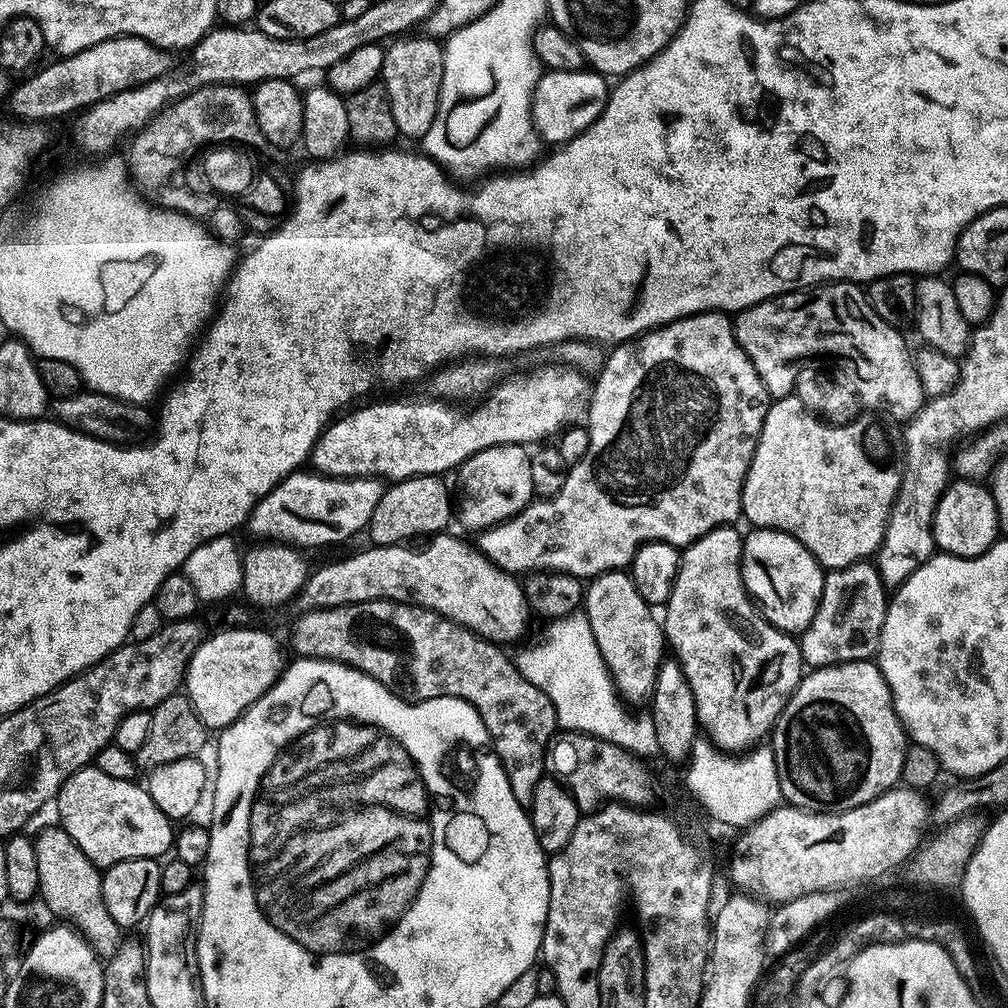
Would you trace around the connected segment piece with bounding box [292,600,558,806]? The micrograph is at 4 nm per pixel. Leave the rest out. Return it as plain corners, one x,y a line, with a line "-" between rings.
367,600
337,608
315,608
312,612
300,612
292,628
292,648
300,658
336,660
359,672
373,676
397,696
413,702
429,700
431,696
462,698
478,710
486,726
492,746
506,770
510,790
522,805
529,805
534,798
534,786
546,774
546,757
557,735
558,727
554,706
550,698
517,670
513,657
507,656
501,645
483,640
469,628
455,624
447,616
439,616
419,604
400,604
396,600

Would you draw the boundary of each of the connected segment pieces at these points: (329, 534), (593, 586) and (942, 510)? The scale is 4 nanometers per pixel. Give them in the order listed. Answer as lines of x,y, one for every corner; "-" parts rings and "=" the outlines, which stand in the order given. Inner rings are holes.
297,470
290,473
277,488
270,490
270,494
266,494
257,502
248,516
246,528
256,535
257,541
291,544
301,550
340,544
359,532
361,535
367,529
370,514
374,514
374,506
378,506
378,498
382,498
384,489
385,485
375,478
321,476
315,470
=
621,570
591,577
586,584
582,611
589,618
617,693
628,702
647,701
652,695
658,666
666,659
666,637
661,621
652,617
653,609
638,594
631,575
=
957,479
949,483
940,495
932,519
932,537
937,549
952,556
977,556
995,544
1000,535
998,510
994,510
991,491
975,480

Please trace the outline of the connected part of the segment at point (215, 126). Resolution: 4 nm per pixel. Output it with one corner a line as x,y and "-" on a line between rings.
209,84
175,100
135,135
131,141
130,176
151,203
173,210
192,208
192,196
196,196
196,192
184,192
188,184
180,180
180,176
184,176
180,168
184,168
188,152
196,152
196,144
204,144
204,140
248,140
248,144
260,144
261,134
252,97
243,87

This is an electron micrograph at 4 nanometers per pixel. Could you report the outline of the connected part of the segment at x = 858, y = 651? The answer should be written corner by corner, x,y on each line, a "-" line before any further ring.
858,560
844,568
831,569
824,577
822,598
814,622
799,637
800,653
809,669
846,662
872,660
880,651
880,635
890,596
875,563

